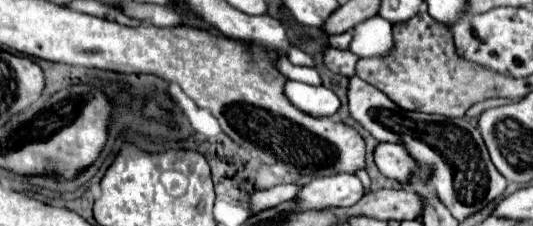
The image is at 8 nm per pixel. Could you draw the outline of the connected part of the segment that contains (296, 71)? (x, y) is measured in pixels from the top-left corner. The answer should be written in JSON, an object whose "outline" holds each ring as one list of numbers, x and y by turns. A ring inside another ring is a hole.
{"outline":[[280,57,276,61,276,67,278,71,282,71,288,79,294,79,294,81,302,81,306,85,322,85,320,81,320,75,316,69,310,69,310,67,296,67,292,65,286,57]]}

